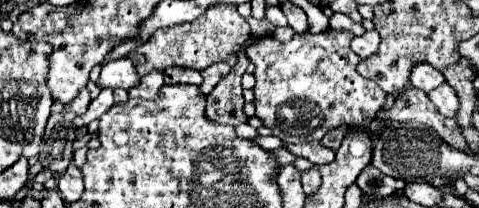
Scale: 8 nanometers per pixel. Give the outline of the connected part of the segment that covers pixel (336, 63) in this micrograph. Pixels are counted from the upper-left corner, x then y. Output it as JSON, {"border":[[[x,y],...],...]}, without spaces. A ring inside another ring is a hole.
{"border":[[[325,29],[321,33],[295,33],[291,41],[281,43],[273,35],[267,35],[259,39],[255,45],[247,49],[249,59],[255,65],[255,115],[273,129],[273,135],[279,137],[283,143],[295,143],[295,141],[321,141],[321,137],[329,129],[337,129],[337,125],[349,125],[353,129],[365,129],[373,121],[373,117],[381,111],[387,93],[375,85],[375,81],[369,81],[357,73],[357,65],[361,63],[361,57],[353,53],[349,47],[351,39],[355,35],[351,31],[335,31]]]}

